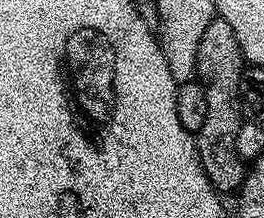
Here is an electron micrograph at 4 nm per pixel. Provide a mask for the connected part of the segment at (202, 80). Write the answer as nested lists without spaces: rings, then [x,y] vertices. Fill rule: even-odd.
[[[220,17],[212,19],[202,36],[202,44],[198,44],[198,64],[196,65],[196,78],[206,92],[206,124],[202,124],[200,133],[195,135],[196,147],[200,149],[200,163],[206,176],[221,195],[235,195],[244,184],[246,175],[246,162],[236,153],[236,141],[242,121],[242,107],[240,104],[240,82],[244,78],[246,63],[244,53],[238,44],[238,36],[234,36],[234,28],[226,24]]]

